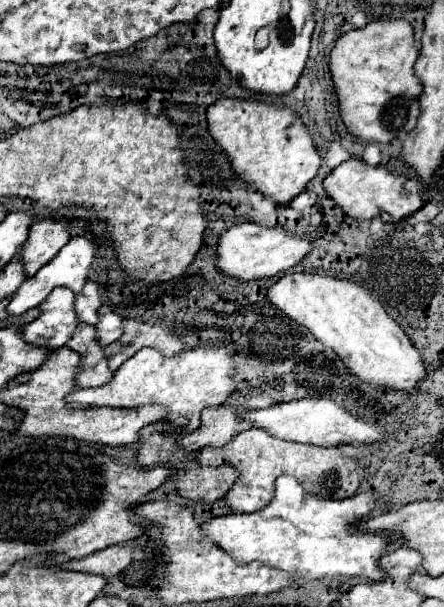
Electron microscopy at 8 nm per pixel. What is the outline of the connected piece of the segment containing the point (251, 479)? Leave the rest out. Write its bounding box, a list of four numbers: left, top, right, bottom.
[195,428,359,512]

